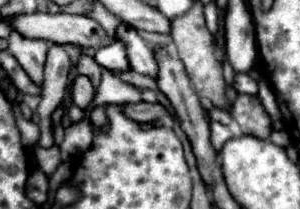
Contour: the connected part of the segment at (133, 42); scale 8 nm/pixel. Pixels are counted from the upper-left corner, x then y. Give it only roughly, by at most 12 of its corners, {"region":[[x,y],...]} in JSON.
{"region":[[121,24],[123,42],[135,72],[157,78],[153,48],[131,28]]}

